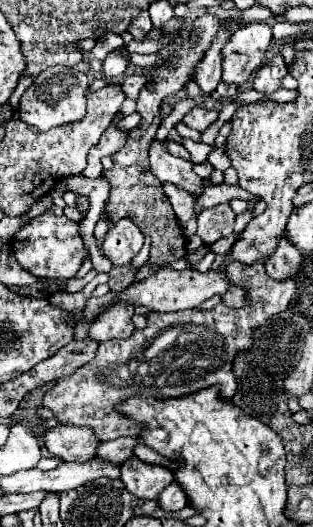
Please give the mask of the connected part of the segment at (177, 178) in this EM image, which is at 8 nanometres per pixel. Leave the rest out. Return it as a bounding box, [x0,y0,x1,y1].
[150,142,202,198]

